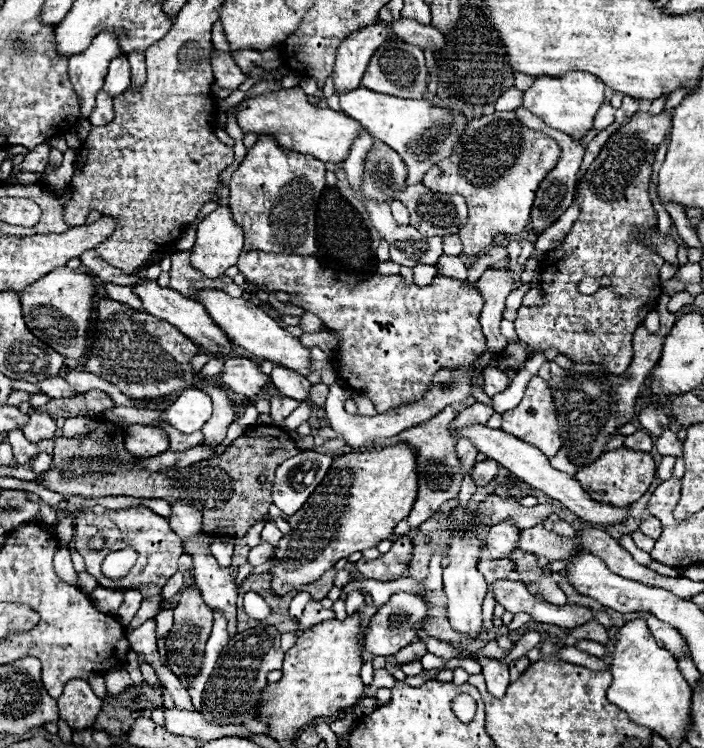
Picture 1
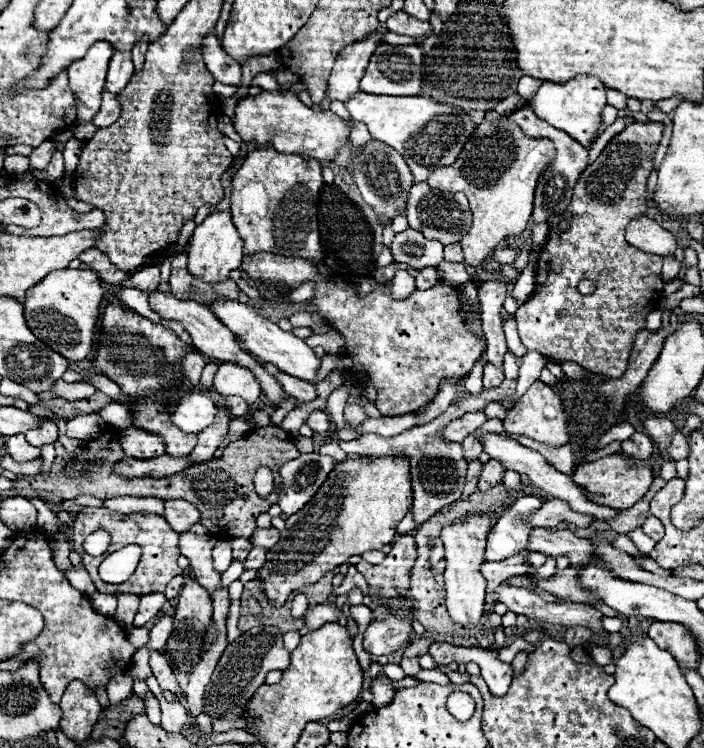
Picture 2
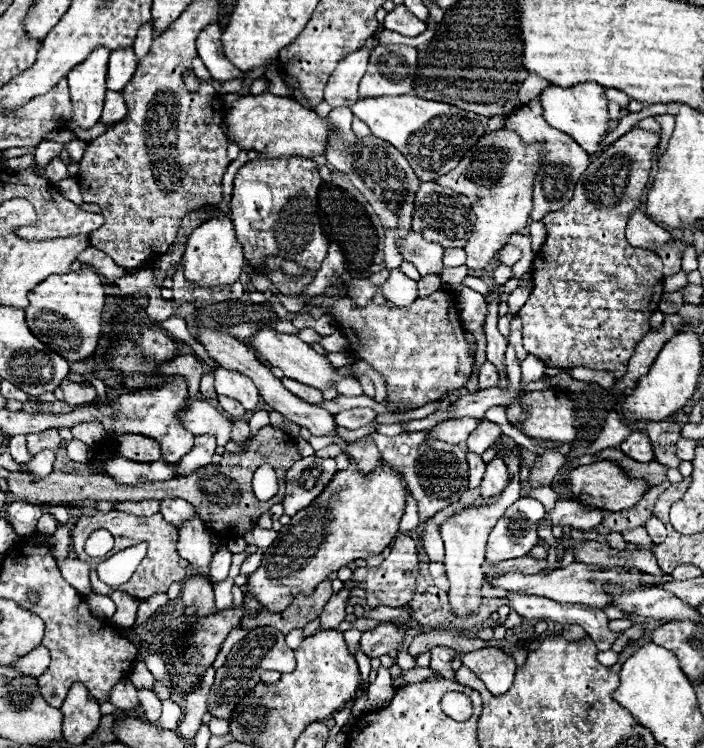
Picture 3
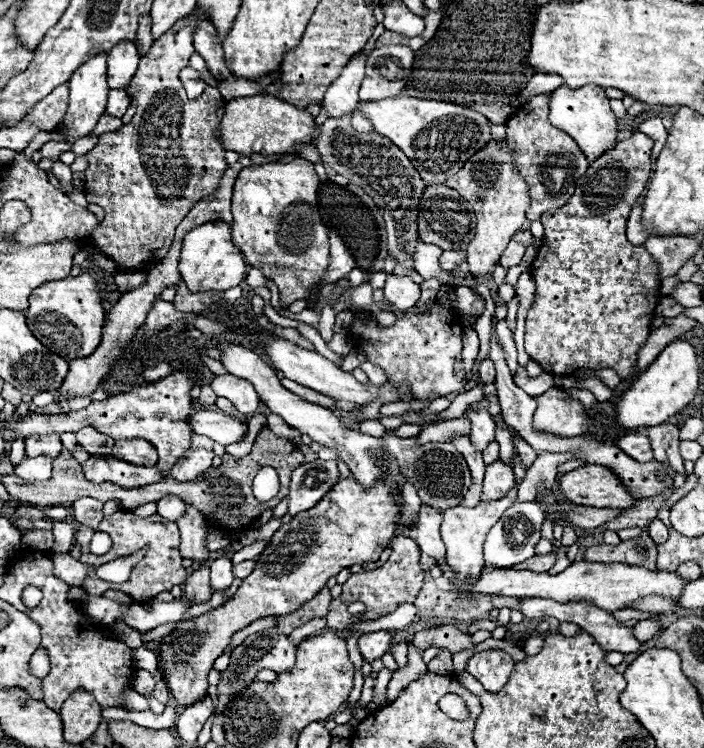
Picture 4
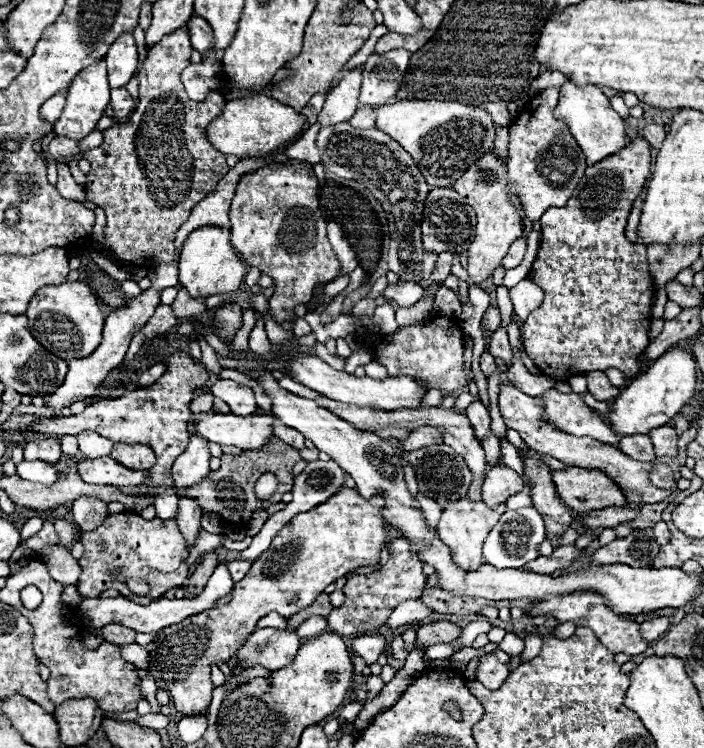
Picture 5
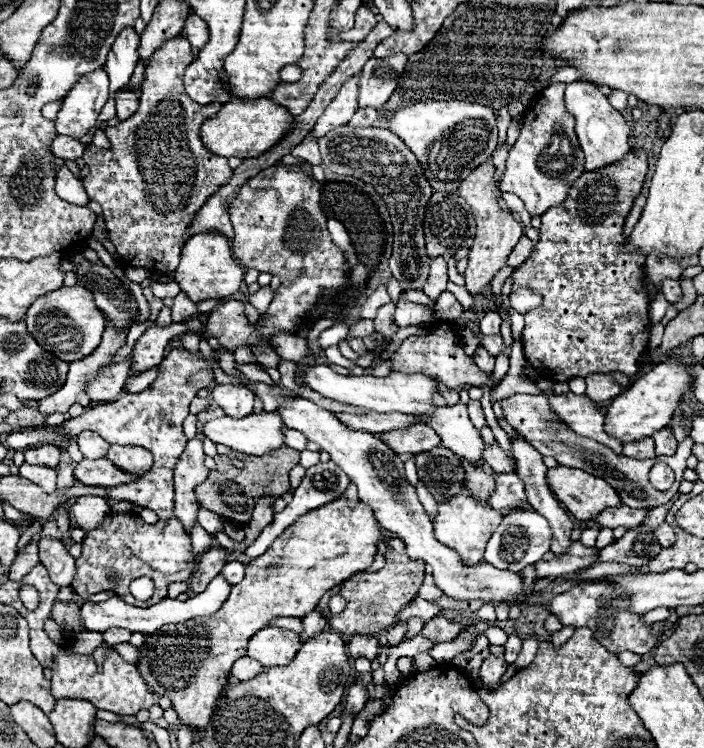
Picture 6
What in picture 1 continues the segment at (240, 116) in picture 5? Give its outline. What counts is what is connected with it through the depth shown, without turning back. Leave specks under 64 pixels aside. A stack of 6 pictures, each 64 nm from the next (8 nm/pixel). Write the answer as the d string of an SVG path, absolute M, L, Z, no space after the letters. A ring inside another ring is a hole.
M298 86L278 92L266 92L250 100L244 100L236 110L236 118L244 134L254 132L258 136L272 136L282 150L310 154L322 162L334 164L342 162L348 156L354 138L362 130L362 126L354 118L342 112L312 106Z

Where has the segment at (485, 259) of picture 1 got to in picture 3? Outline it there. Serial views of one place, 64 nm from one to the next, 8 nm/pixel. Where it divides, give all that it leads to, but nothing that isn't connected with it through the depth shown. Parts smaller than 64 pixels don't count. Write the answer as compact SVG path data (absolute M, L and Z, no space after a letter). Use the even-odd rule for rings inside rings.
M506 244L500 252L498 252L498 260L500 264L504 266L514 266L522 256L522 250L518 246L512 246L512 244Z

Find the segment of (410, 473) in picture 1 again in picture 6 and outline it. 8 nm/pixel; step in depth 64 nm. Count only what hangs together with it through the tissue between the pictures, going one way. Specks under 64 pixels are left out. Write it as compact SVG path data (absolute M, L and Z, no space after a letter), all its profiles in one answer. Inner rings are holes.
M338 498L326 506L320 506L294 522L282 536L274 540L270 550L266 554L254 558L246 566L244 580L236 586L232 586L228 600L224 606L210 618L194 618L180 624L162 626L160 630L146 634L144 644L138 648L138 672L142 674L144 682L152 688L158 696L168 696L172 702L172 708L178 712L184 726L190 726L198 732L204 732L212 710L216 706L216 700L224 686L228 684L230 670L234 662L242 656L246 656L246 646L258 630L266 628L274 618L304 618L318 606L318 600L326 594L326 590L332 590L334 586L342 584L346 578L366 570L374 562L376 554L376 542L382 538L380 526L374 518L374 512L358 502L356 508L348 508L346 498Z

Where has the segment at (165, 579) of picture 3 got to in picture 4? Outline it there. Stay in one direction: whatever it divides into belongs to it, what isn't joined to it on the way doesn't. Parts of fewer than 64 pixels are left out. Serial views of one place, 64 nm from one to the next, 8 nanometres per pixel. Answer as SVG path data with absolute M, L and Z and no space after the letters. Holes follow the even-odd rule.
M114 512L112 516L104 516L102 518L102 522L98 526L98 532L106 532L112 538L112 548L106 554L102 554L102 556L94 556L90 552L90 542L92 542L92 536L94 536L92 528L80 526L78 532L76 532L76 544L82 546L80 562L92 566L92 570L86 574L86 582L82 584L82 588L84 588L86 594L90 594L90 596L102 596L106 590L112 588L112 590L126 592L134 602L144 604L144 602L152 600L154 596L158 596L160 592L168 592L168 590L172 590L172 586L180 586L182 582L186 582L186 568L182 566L184 558L178 552L180 532L178 532L178 526L174 522L164 520L158 514L154 514L150 518L140 518L140 516L132 514L132 512ZM142 548L146 548L146 554L132 568L132 574L130 574L128 582L124 582L124 584L110 584L110 582L100 580L94 574L94 568L98 568L98 566L102 566L106 562L112 562L116 558L130 556L130 554L134 554L136 550L142 550Z

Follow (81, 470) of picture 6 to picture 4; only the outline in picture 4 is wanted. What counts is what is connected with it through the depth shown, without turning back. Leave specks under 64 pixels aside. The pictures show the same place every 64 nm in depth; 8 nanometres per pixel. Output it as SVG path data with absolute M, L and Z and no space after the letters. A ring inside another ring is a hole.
M114 456L88 458L82 464L82 470L90 482L114 482L126 490L162 480L162 472L156 466L130 466L128 462L122 462Z

